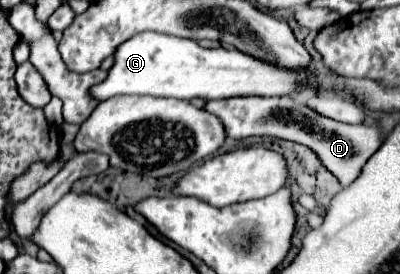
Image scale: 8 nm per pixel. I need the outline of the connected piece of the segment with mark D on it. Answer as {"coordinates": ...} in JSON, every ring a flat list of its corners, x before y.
{"coordinates":[[232,97,220,101,208,101,206,111,220,117,224,123,228,137,244,139,244,137,278,137,286,141,294,141,300,145,308,145,318,153,318,159,334,177,338,177,342,187,348,187,352,181,358,179,366,161,378,151,384,141,384,135,378,127,370,125,348,125,324,115,318,115,304,103,296,103,290,97]]}

